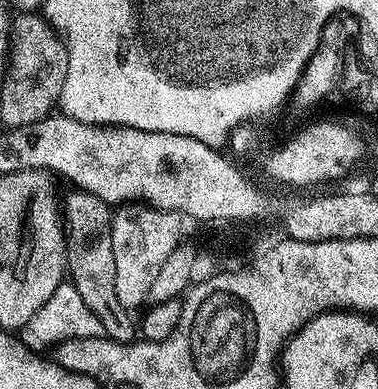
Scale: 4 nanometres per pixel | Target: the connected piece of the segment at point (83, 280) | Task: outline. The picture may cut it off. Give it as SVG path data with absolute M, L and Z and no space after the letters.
M70 191L66 202L61 202L60 217L66 234L68 281L84 299L85 306L100 319L105 336L121 345L131 344L136 337L136 321L135 318L134 321L130 318L133 317L131 310L126 309L116 295L116 255L112 255L111 206L91 193Z

